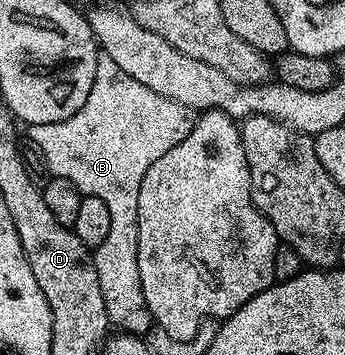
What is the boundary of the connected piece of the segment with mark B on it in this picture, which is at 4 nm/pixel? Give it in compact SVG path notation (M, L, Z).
M99 54L96 65L96 77L88 93L88 101L72 117L66 119L66 127L58 127L58 155L62 155L62 179L68 181L82 195L95 195L104 201L112 217L112 229L108 237L93 252L94 268L100 281L102 296L106 302L106 313L111 320L121 317L127 322L123 330L128 333L146 333L152 326L150 311L146 308L144 293L140 285L138 268L138 198L140 181L156 157L164 157L168 149L180 145L184 137L194 128L194 119L190 108L166 96L157 95L147 85L136 81L124 73L110 57Z

